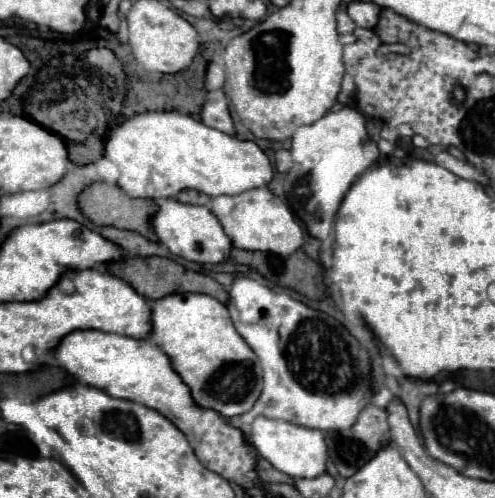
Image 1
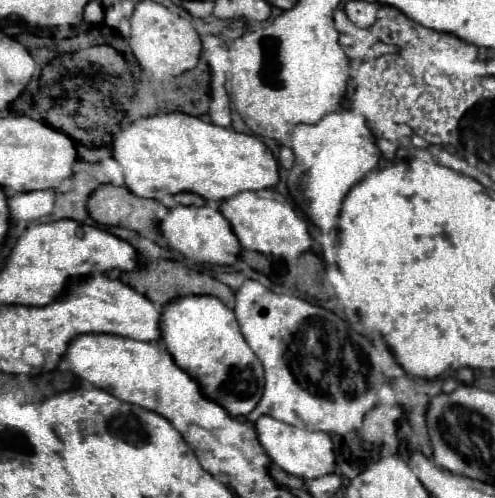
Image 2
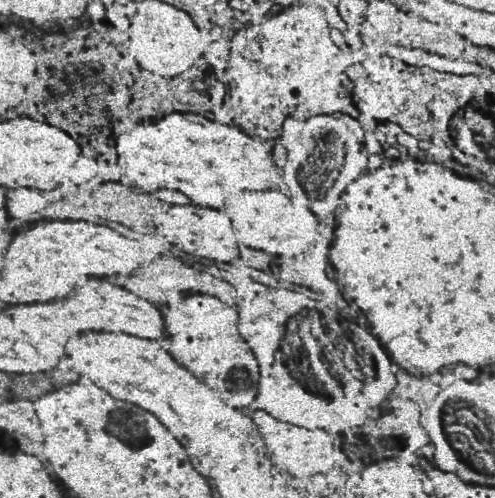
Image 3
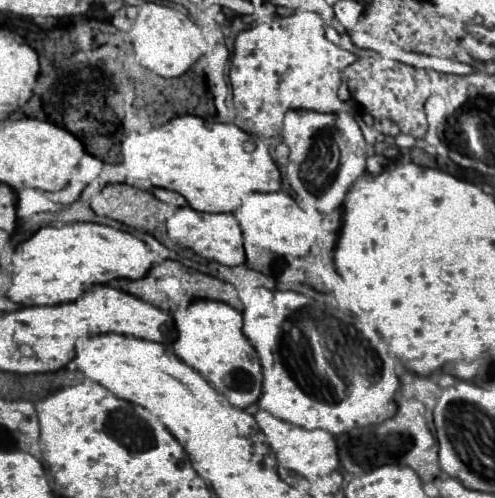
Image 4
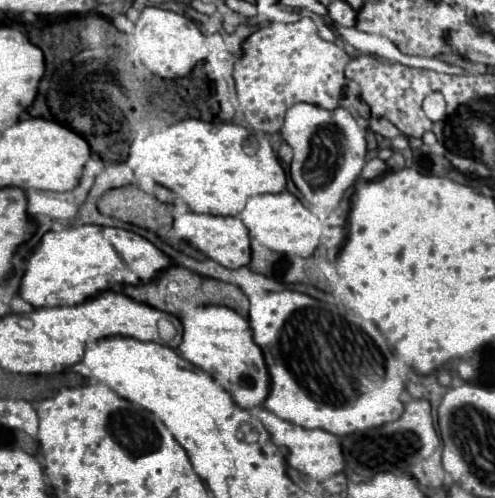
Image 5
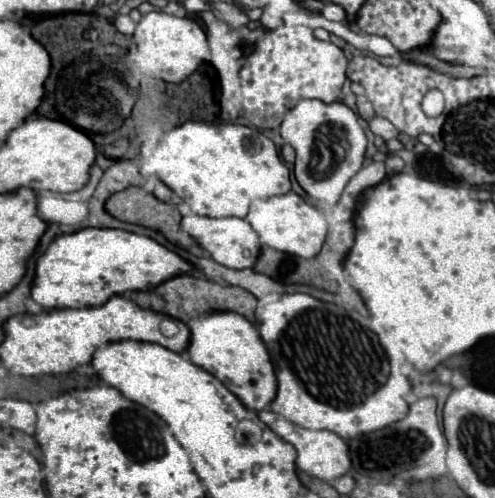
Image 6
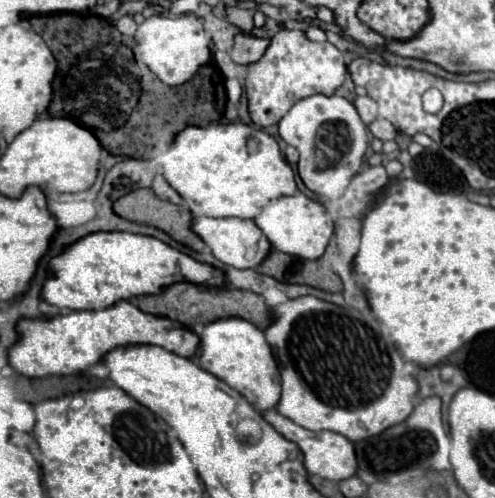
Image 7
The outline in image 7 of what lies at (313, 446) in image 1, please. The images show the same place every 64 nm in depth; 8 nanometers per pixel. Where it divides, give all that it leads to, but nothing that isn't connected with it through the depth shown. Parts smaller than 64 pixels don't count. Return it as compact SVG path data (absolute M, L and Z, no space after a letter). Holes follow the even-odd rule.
M274 408L266 410L264 414L264 420L268 424L272 424L276 428L276 432L280 432L286 440L292 440L298 444L298 448L302 450L302 456L304 456L304 466L308 470L308 474L314 474L314 476L320 476L320 478L326 478L326 480L332 480L332 482L340 482L340 480L346 480L350 476L356 474L356 454L354 454L354 446L348 438L344 438L342 434L336 434L336 432L328 432L328 430L322 430L322 432L312 432L312 430L306 430L298 424L294 424L292 420L288 420L286 416L278 414Z

